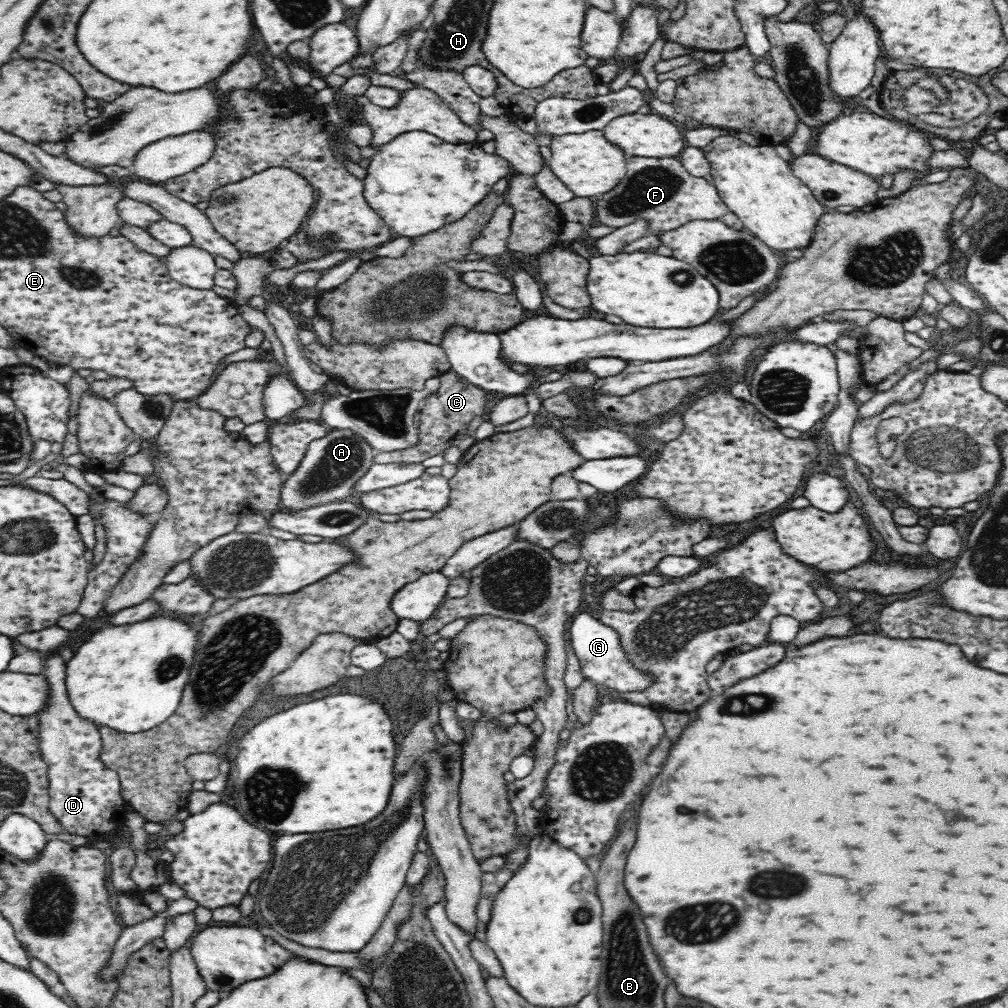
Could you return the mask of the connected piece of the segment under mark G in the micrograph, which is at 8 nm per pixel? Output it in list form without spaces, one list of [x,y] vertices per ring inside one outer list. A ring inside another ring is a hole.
[[[590,614],[575,616],[570,624],[570,638],[574,654],[580,663],[580,670],[586,679],[623,692],[645,691],[653,683],[651,672],[636,670],[626,658],[620,644],[620,635],[613,628],[602,624]]]

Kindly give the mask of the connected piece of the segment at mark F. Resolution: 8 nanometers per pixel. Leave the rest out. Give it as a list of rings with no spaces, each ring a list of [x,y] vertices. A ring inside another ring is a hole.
[[[631,156],[625,164],[626,176],[596,200],[596,224],[617,229],[636,220],[645,220],[651,234],[661,236],[690,220],[718,220],[731,211],[715,185],[702,177],[692,176],[677,157]]]

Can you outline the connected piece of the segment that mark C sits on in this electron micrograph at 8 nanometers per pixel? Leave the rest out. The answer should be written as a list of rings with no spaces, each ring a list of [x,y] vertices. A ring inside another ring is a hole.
[[[454,369],[448,370],[440,378],[439,390],[426,400],[424,408],[416,413],[418,426],[418,444],[404,450],[394,452],[375,452],[373,462],[375,464],[415,464],[422,463],[430,456],[442,454],[450,447],[450,442],[457,434],[466,432],[470,422],[476,416],[483,414],[484,406],[488,404],[490,395],[482,388],[468,382],[462,382],[457,378],[458,373]]]

